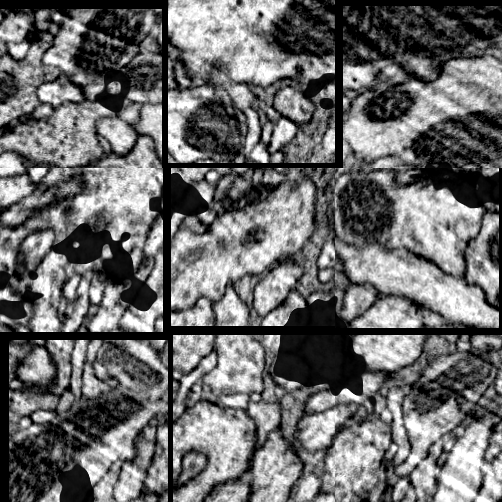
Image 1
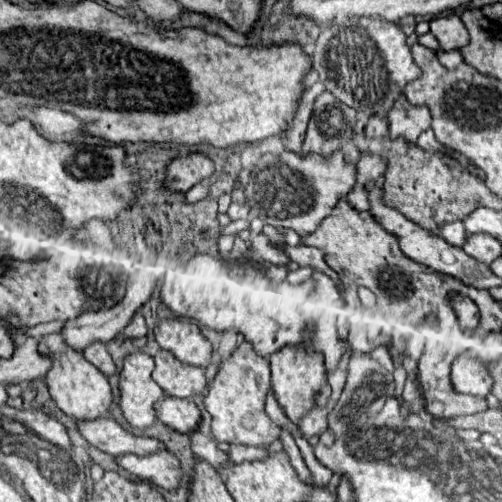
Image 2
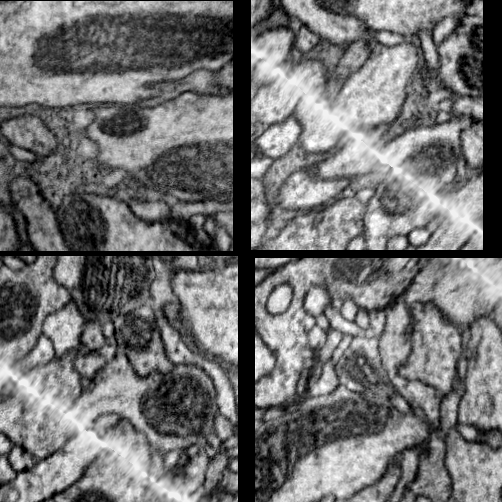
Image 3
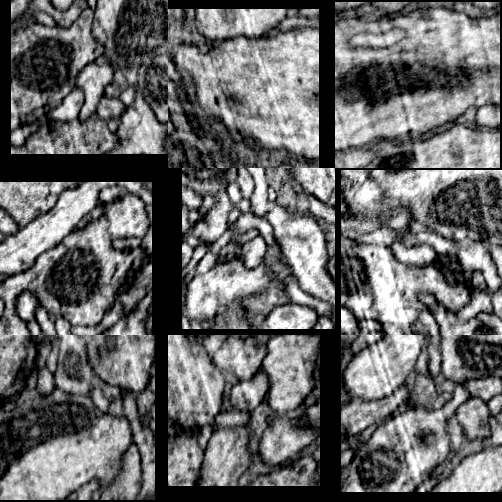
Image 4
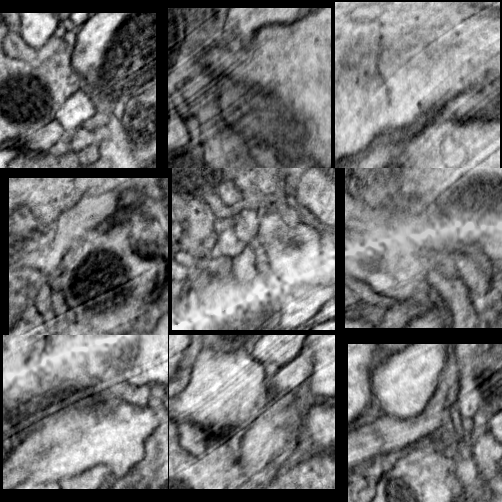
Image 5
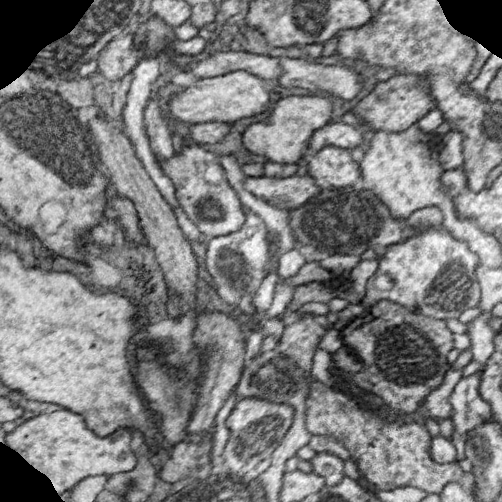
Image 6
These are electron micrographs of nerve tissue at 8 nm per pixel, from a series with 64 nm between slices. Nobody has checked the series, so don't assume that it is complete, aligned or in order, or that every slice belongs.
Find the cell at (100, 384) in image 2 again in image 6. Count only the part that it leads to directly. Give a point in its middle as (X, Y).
(232, 96)

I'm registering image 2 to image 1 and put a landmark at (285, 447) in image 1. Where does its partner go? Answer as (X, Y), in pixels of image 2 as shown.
(205, 494)

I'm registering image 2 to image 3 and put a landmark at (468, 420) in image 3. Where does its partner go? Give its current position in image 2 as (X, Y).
(269, 441)

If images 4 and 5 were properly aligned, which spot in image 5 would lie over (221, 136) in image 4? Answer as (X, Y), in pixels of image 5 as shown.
(237, 149)

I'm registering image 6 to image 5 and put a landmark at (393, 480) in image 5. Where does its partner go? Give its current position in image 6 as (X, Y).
(306, 36)

